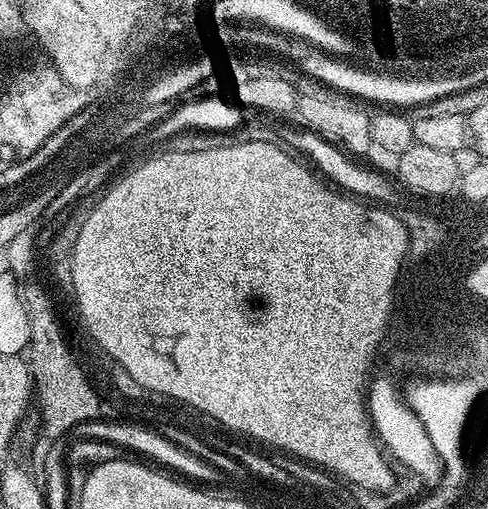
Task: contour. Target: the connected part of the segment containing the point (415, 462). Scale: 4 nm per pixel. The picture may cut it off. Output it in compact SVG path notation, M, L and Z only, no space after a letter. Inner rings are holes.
M381 367L369 383L367 402L373 429L394 460L400 460L418 477L426 480L430 488L435 488L440 485L444 474L443 462L428 436L425 425L407 404L401 387L398 388L397 380L397 373Z

